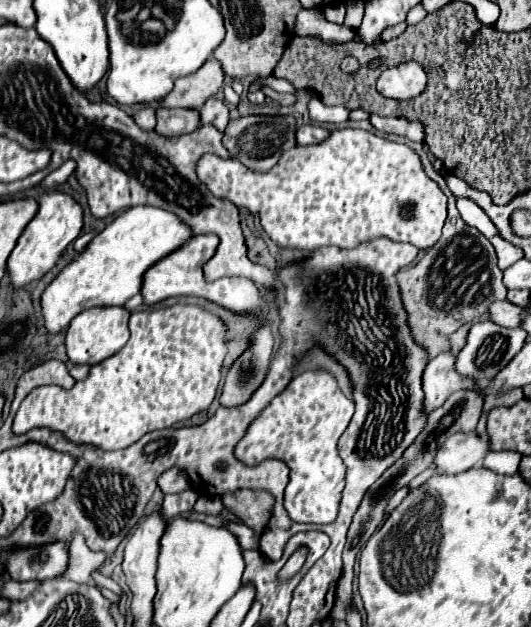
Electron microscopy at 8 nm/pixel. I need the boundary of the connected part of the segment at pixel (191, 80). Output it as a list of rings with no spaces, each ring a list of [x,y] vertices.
[[[209,58],[193,76],[177,80],[173,92],[161,100],[165,108],[199,108],[223,84],[223,68],[215,58]]]

